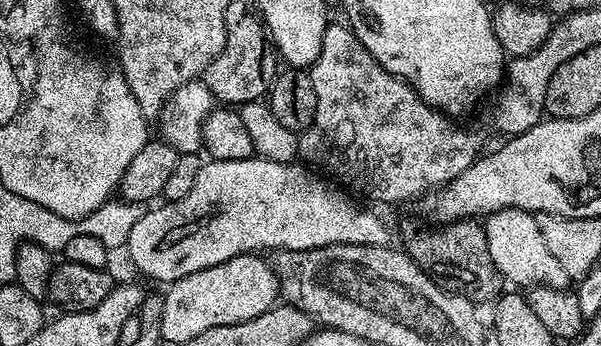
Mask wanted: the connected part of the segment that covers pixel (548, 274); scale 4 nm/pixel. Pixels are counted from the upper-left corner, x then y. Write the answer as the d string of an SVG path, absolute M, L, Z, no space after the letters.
M511 207L487 216L483 220L483 225L486 241L490 245L490 257L494 260L494 265L498 265L501 276L507 282L509 279L510 282L524 287L520 289L569 286L570 280L566 269L562 269L562 265L558 265L557 259L550 254L533 212Z

